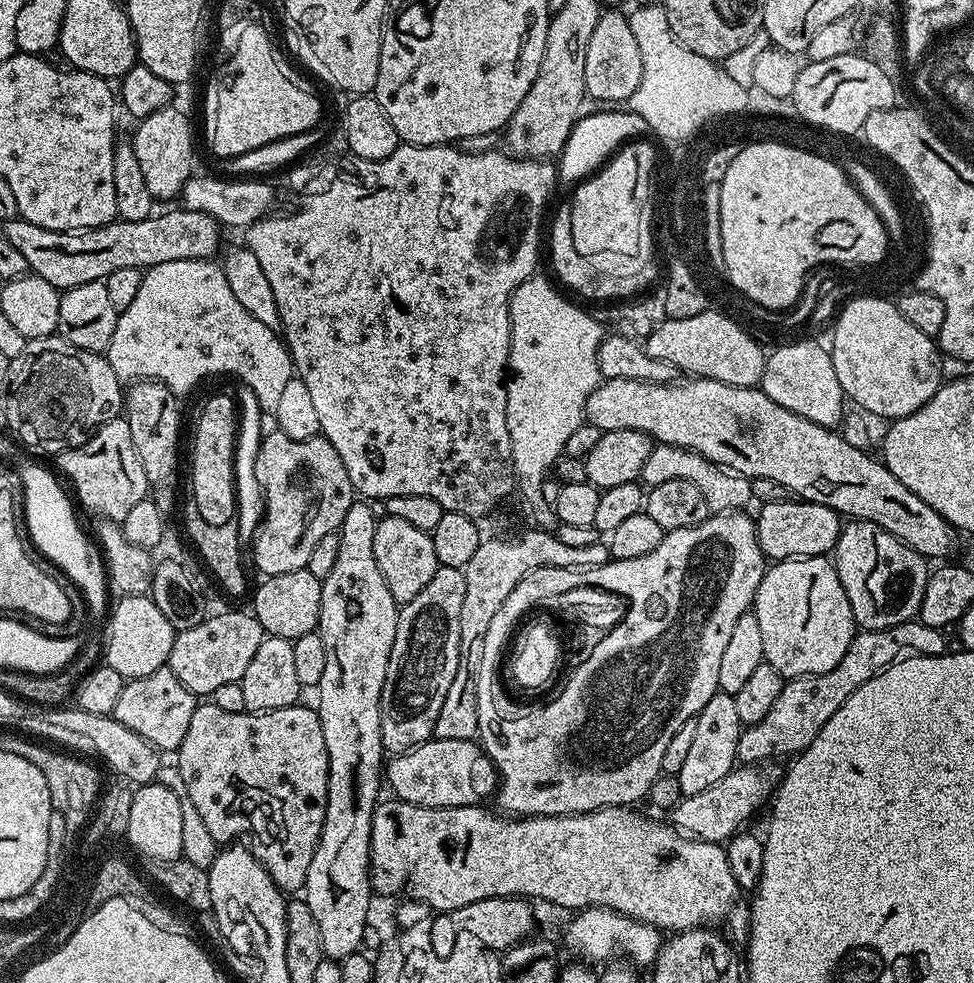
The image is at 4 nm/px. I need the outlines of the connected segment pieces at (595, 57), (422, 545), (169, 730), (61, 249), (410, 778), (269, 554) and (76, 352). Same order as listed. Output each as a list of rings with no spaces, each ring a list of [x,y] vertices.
[[[601,11],[598,26],[594,26],[594,35],[590,37],[590,46],[586,49],[586,82],[584,91],[596,100],[605,100],[605,105],[616,106],[626,102],[638,90],[638,82],[642,82],[642,50],[638,50],[638,38],[634,38],[634,30],[630,30],[630,22],[625,13]]]
[[[384,514],[377,519],[374,530],[374,562],[378,562],[378,570],[382,570],[382,578],[386,578],[386,586],[390,586],[390,594],[397,605],[403,606],[415,598],[417,594],[434,578],[437,568],[441,567],[434,554],[434,542],[431,535],[402,518]]]
[[[162,666],[142,678],[128,680],[112,715],[122,722],[122,726],[134,730],[134,734],[141,736],[153,748],[164,754],[172,754],[179,748],[182,738],[186,738],[186,729],[190,727],[190,718],[197,703],[198,697],[186,690],[186,686],[174,678],[167,666]]]
[[[183,206],[138,222],[117,218],[111,224],[82,228],[79,232],[46,230],[19,218],[5,220],[2,224],[2,235],[26,258],[31,275],[46,278],[50,286],[61,290],[95,280],[103,281],[114,274],[114,270],[127,270],[130,266],[147,270],[162,262],[213,259],[217,255],[215,252],[221,251],[220,231],[219,221]]]
[[[433,738],[409,752],[393,755],[386,764],[386,784],[392,787],[395,799],[417,808],[457,808],[489,799],[498,787],[498,777],[492,760],[476,740]]]
[[[272,430],[263,437],[258,446],[254,460],[254,473],[258,478],[258,486],[264,492],[264,516],[256,528],[256,535],[250,543],[252,560],[267,578],[278,574],[290,574],[294,570],[308,567],[310,554],[318,547],[322,538],[333,535],[346,518],[346,510],[354,503],[354,489],[350,482],[350,474],[346,474],[346,466],[342,466],[342,458],[338,458],[338,450],[330,446],[323,435],[317,434],[309,440],[286,438],[279,430]]]
[[[59,334],[29,340],[22,354],[18,354],[18,358],[14,358],[10,366],[6,398],[7,427],[12,428],[13,434],[26,447],[33,448],[36,452],[59,454],[77,438],[91,433],[107,420],[117,419],[125,407],[125,393],[121,380],[101,353],[82,350],[66,342]]]

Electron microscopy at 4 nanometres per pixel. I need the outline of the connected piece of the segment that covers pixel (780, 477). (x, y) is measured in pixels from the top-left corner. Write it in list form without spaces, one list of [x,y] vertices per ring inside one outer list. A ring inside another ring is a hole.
[[[634,378],[601,379],[600,385],[586,398],[584,418],[600,432],[610,430],[638,430],[651,436],[657,445],[688,448],[719,464],[730,473],[744,477],[774,478],[782,486],[790,486],[793,497],[809,500],[822,506],[830,506],[835,512],[854,520],[865,520],[882,526],[894,538],[908,544],[919,556],[948,558],[958,536],[949,520],[944,520],[938,510],[934,510],[914,490],[902,486],[898,478],[885,466],[883,459],[872,457],[871,451],[863,452],[858,446],[850,446],[846,438],[836,430],[823,428],[821,424],[810,422],[786,406],[778,406],[759,387],[739,388],[726,382],[703,378],[684,378],[670,384],[638,382]]]

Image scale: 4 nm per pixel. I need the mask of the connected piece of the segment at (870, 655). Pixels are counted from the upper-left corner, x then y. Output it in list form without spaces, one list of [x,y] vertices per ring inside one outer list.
[[[908,620],[905,624],[899,624],[893,628],[882,630],[857,631],[855,638],[850,642],[846,654],[842,654],[842,662],[834,666],[834,670],[826,670],[826,674],[814,674],[813,676],[798,676],[789,679],[785,683],[782,694],[770,706],[766,718],[757,724],[749,724],[741,731],[738,742],[738,757],[744,762],[768,762],[771,756],[795,757],[818,738],[818,730],[830,722],[831,716],[870,678],[874,678],[879,672],[884,672],[889,666],[905,656],[942,656],[945,633],[938,628],[931,628],[917,622]]]

